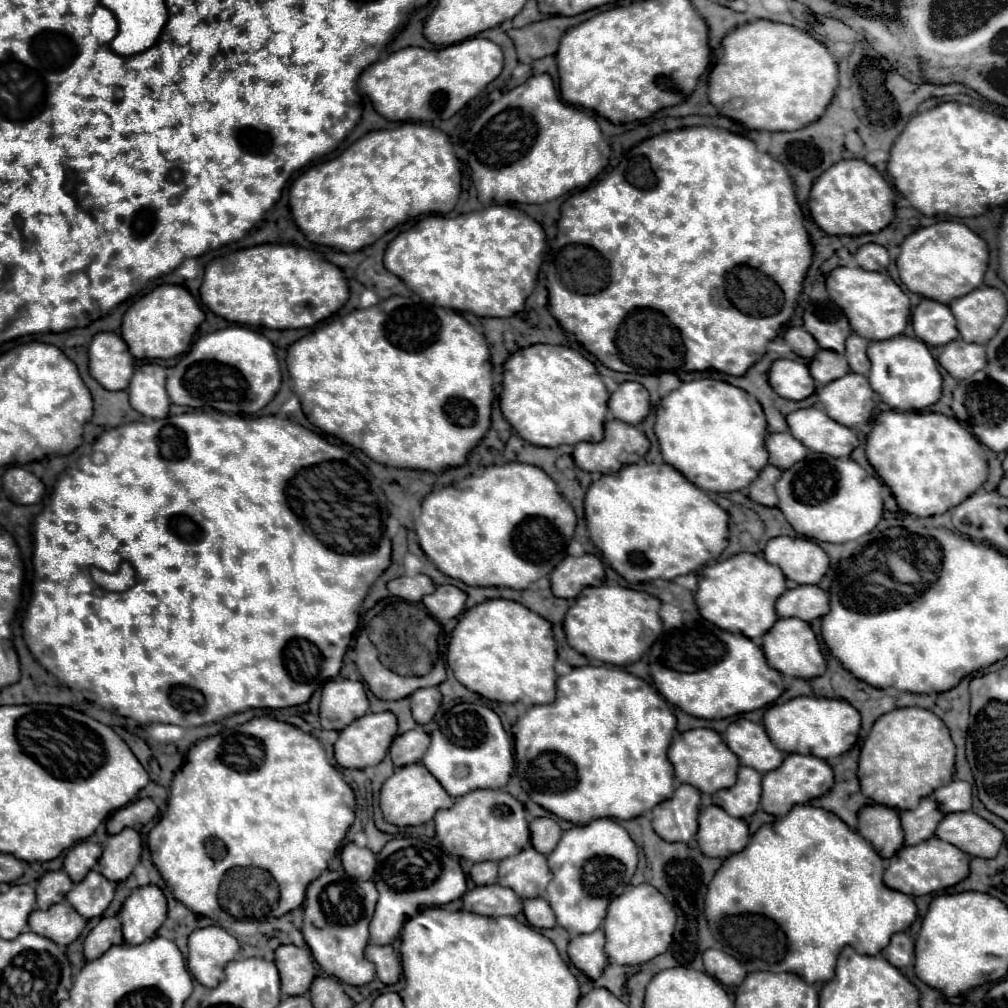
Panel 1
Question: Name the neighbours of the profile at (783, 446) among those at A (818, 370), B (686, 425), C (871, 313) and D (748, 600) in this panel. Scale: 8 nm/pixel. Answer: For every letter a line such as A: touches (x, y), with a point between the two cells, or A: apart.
A: apart
B: touches (766, 448)
C: apart
D: apart

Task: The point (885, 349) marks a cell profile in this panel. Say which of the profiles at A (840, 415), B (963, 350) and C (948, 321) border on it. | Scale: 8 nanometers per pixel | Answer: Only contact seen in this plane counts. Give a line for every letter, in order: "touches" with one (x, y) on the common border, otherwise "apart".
A: touches (871, 387)
B: touches (938, 363)
C: touches (923, 342)

